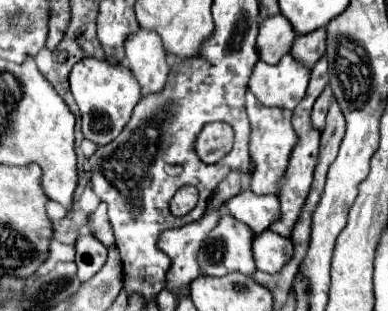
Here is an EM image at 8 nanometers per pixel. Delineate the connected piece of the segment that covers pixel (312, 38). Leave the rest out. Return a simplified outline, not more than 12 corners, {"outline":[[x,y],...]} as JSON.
{"outline":[[326,31],[298,37],[290,55],[312,67],[326,51]]}

